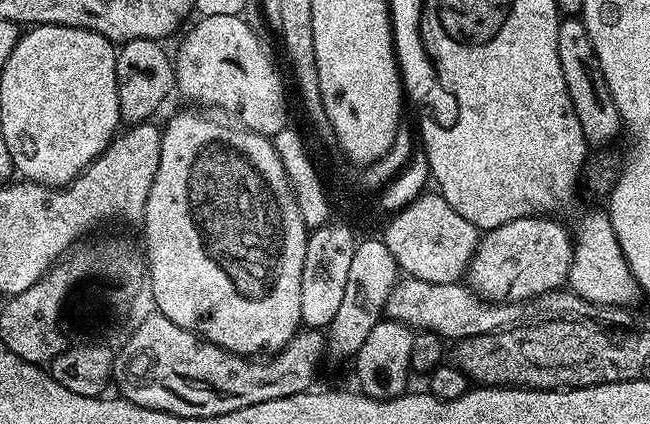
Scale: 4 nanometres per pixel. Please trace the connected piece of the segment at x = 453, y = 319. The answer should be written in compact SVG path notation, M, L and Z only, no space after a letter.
M404 278L392 288L386 316L413 330L437 332L445 341L455 342L474 338L478 334L517 328L519 324L530 324L538 320L590 320L597 315L595 312L598 312L597 305L582 299L571 290L547 292L522 304L496 304L492 300L483 300L464 282L439 284Z

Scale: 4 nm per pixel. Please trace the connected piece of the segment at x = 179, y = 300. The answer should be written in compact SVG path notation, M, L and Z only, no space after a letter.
M180 112L177 116L172 116L168 120L168 125L162 128L162 158L158 166L158 174L154 174L154 186L150 186L150 194L146 198L146 206L144 207L144 218L142 227L144 227L144 242L148 246L146 257L149 263L149 272L151 274L152 286L154 290L154 299L159 303L159 312L166 318L170 318L170 322L174 322L178 326L182 326L186 330L190 330L196 336L200 336L203 340L209 340L212 344L217 344L220 348L225 348L228 352L237 352L240 356L259 357L261 354L271 354L280 352L290 343L301 331L301 314L302 314L302 264L306 257L306 246L310 230L306 226L306 222L302 222L302 210L298 210L298 202L296 195L292 193L290 182L286 178L286 170L282 166L282 158L278 158L278 150L274 150L271 139L269 137L251 132L246 127L236 126L231 128L228 124L219 124L216 120L211 120L208 116L199 116L196 112Z

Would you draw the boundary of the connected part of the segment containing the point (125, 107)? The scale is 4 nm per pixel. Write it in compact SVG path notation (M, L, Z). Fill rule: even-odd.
M132 39L125 41L116 53L115 82L118 84L118 102L121 121L128 126L147 123L166 96L174 92L174 60L163 49L164 46L157 40Z

